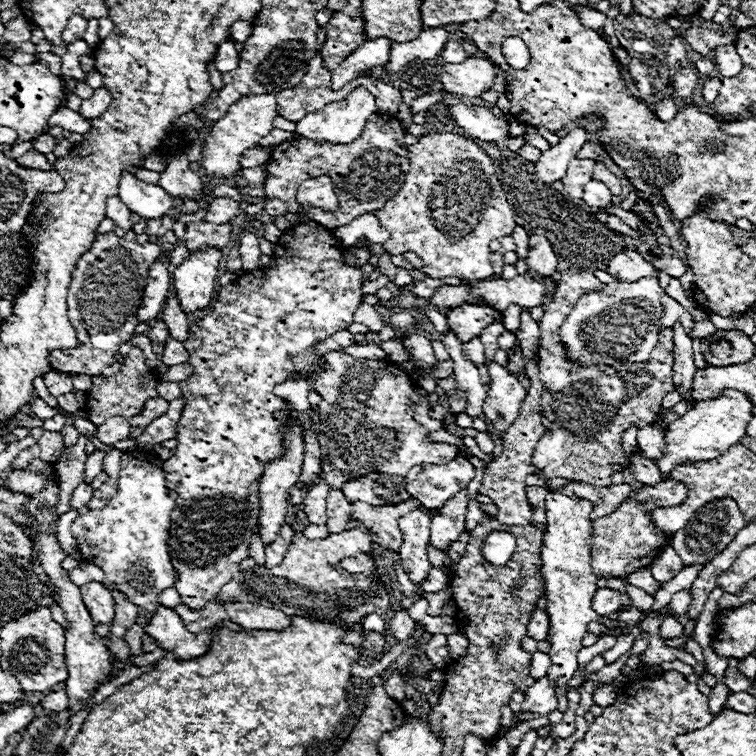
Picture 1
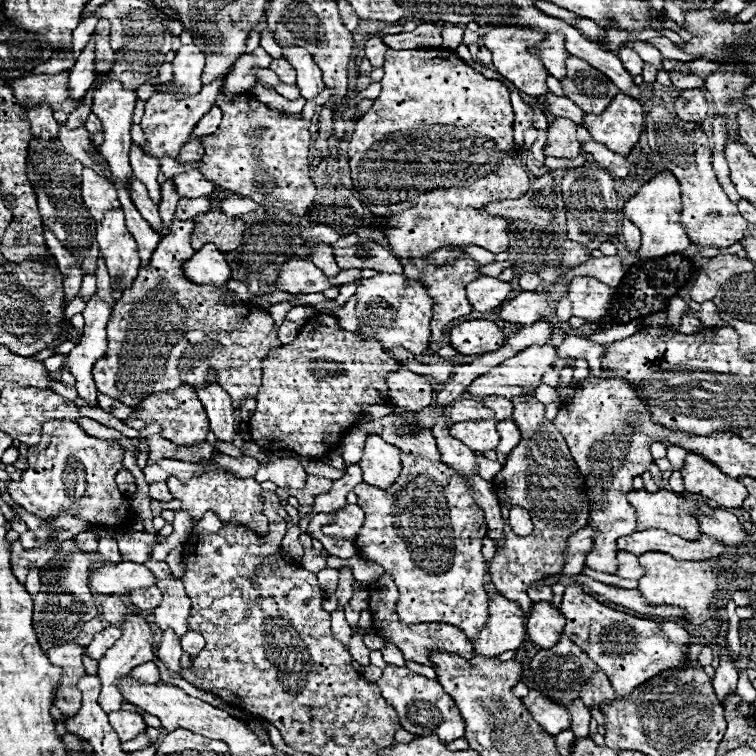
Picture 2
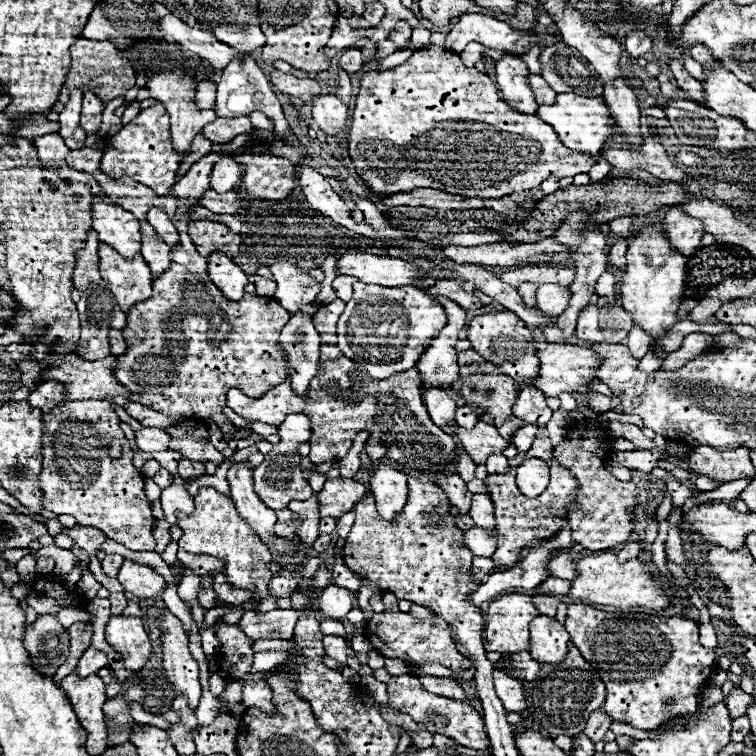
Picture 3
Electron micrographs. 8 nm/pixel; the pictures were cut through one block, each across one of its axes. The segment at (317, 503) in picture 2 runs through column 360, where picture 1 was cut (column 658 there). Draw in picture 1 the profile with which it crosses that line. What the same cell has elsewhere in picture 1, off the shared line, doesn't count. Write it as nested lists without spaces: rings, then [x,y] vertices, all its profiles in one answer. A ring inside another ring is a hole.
[[[640,450],[636,454],[632,454],[632,458],[630,458],[630,472],[636,478],[636,482],[642,486],[660,482],[658,468],[652,464],[652,460],[644,458],[644,454]]]

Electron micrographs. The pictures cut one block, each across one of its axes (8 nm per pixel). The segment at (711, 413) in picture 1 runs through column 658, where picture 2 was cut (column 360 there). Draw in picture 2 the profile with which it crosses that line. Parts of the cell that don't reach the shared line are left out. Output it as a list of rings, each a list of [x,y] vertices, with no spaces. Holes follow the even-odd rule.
[[[370,434],[366,436],[364,454],[358,466],[366,484],[386,490],[394,484],[400,474],[400,450],[384,442],[380,436]]]

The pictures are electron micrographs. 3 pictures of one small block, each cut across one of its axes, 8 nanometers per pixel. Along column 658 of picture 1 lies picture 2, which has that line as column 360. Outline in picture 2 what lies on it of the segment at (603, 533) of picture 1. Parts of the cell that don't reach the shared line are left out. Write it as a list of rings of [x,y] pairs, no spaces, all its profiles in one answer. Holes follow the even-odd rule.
[[[402,454],[402,472],[392,488],[380,490],[368,484],[358,484],[354,492],[358,496],[358,506],[366,514],[364,526],[356,536],[358,552],[384,566],[384,570],[394,578],[400,590],[400,600],[396,604],[400,620],[406,624],[446,622],[462,628],[466,636],[474,640],[488,620],[488,594],[482,590],[486,560],[480,552],[488,526],[484,524],[482,508],[476,504],[472,490],[468,488],[468,480],[444,462],[420,458],[412,460]]]

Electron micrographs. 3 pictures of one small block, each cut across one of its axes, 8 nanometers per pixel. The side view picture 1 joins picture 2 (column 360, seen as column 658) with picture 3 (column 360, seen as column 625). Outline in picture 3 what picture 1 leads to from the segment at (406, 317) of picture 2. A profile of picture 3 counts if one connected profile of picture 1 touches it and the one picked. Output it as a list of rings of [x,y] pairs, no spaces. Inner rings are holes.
[[[354,284],[354,296],[346,304],[344,314],[338,320],[338,348],[344,352],[346,358],[360,362],[368,374],[376,380],[384,380],[396,372],[404,372],[408,368],[414,368],[424,350],[430,346],[430,342],[440,334],[440,330],[446,326],[446,312],[442,304],[438,304],[434,298],[428,296],[428,292],[408,286],[408,288],[384,288],[378,284]]]

